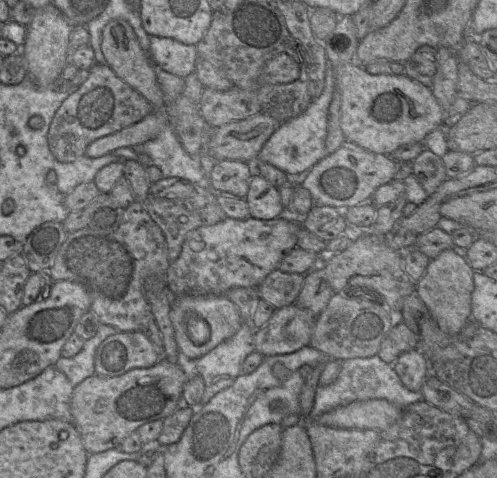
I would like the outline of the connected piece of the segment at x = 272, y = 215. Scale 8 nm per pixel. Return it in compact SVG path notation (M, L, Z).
M261 175L251 177L245 201L250 216L255 219L272 220L282 216L285 212L278 188Z

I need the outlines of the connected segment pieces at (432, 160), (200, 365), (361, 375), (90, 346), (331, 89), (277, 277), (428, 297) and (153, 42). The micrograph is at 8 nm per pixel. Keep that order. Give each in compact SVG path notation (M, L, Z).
M428 149L412 161L413 175L428 196L432 195L447 179L442 158Z
M242 323L238 332L221 342L203 357L190 360L178 348L178 364L198 374L204 381L205 391L200 406L205 405L221 390L229 387L241 374L246 357L255 350L255 329Z
M378 354L371 357L354 357L341 361L341 369L334 382L318 386L313 408L306 419L314 421L320 415L339 406L371 399L385 399L399 408L406 408L423 400L423 395L421 391L415 392L406 388L393 365L384 362Z
M100 324L97 333L85 341L81 351L70 358L60 357L55 366L65 374L75 387L86 378L95 374L94 361L98 346L109 336L120 332L106 324Z
M327 59L325 88L322 94L312 100L309 107L301 115L281 123L262 147L257 159L269 163L285 172L294 183L300 184L305 175L315 164L327 157L326 137L328 131L328 109L336 91L334 69Z
M275 269L258 286L260 298L279 309L296 303L304 282L304 275L285 273Z
M454 248L447 249L430 261L424 275L416 283L416 293L445 334L458 334L471 320L474 272L465 256Z
M149 37L152 59L164 71L182 79L195 71L198 59L195 45L186 45L171 38Z

